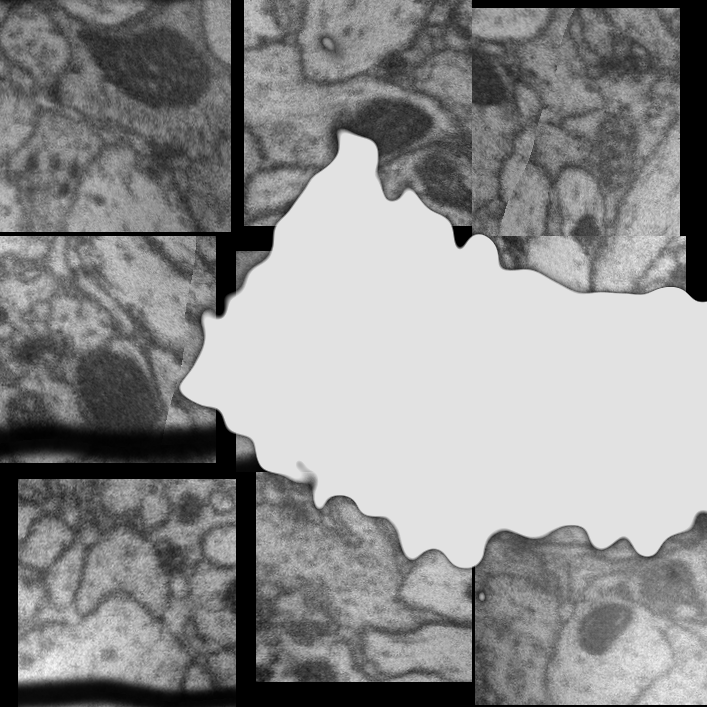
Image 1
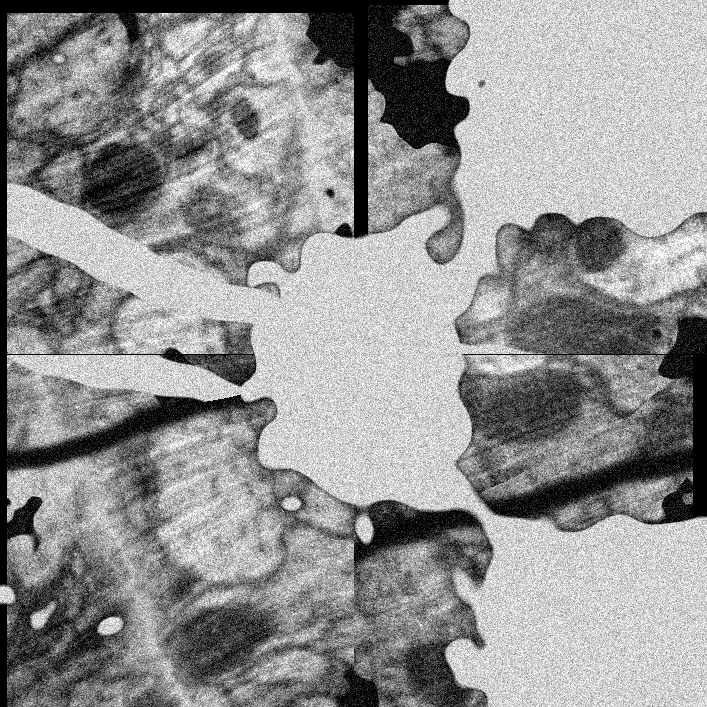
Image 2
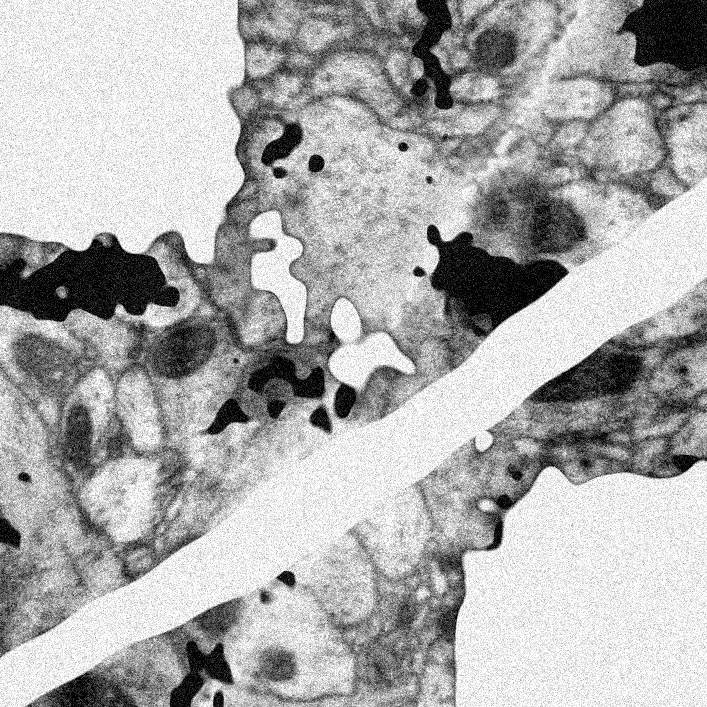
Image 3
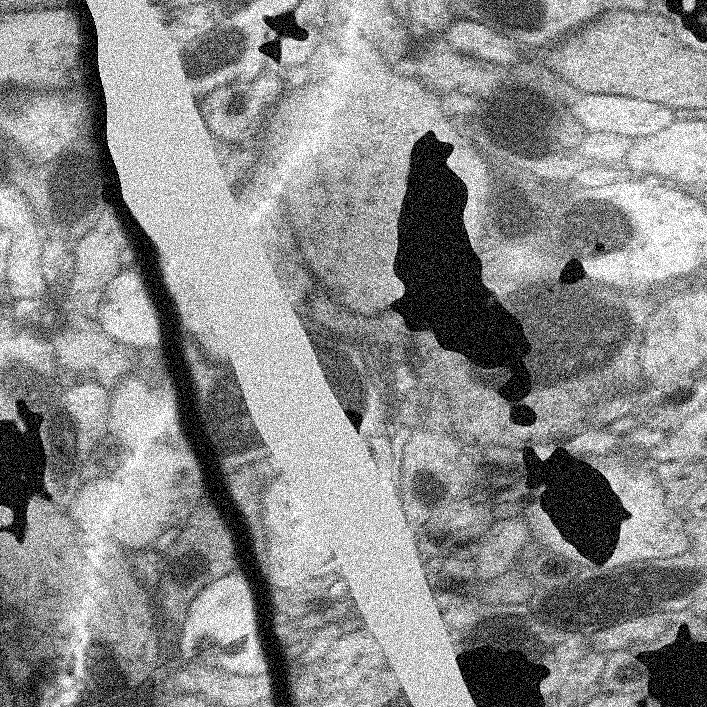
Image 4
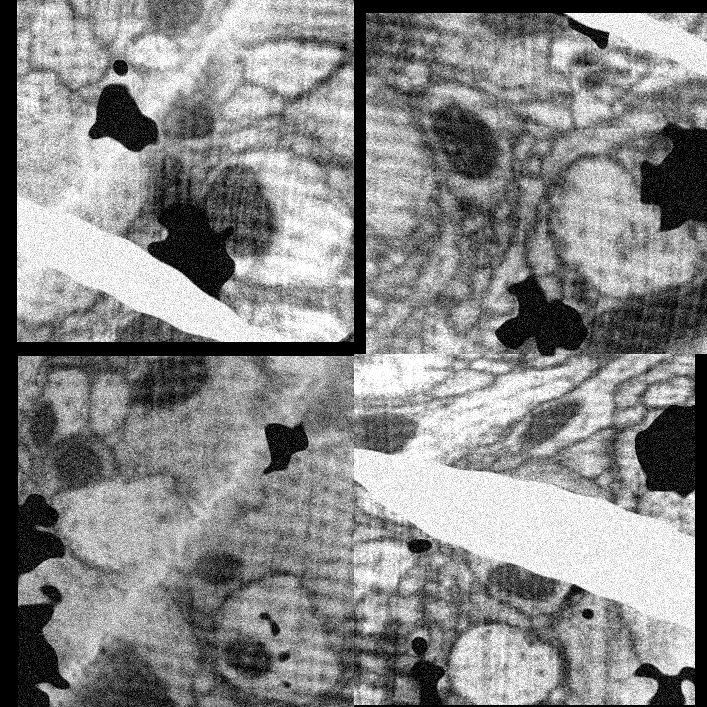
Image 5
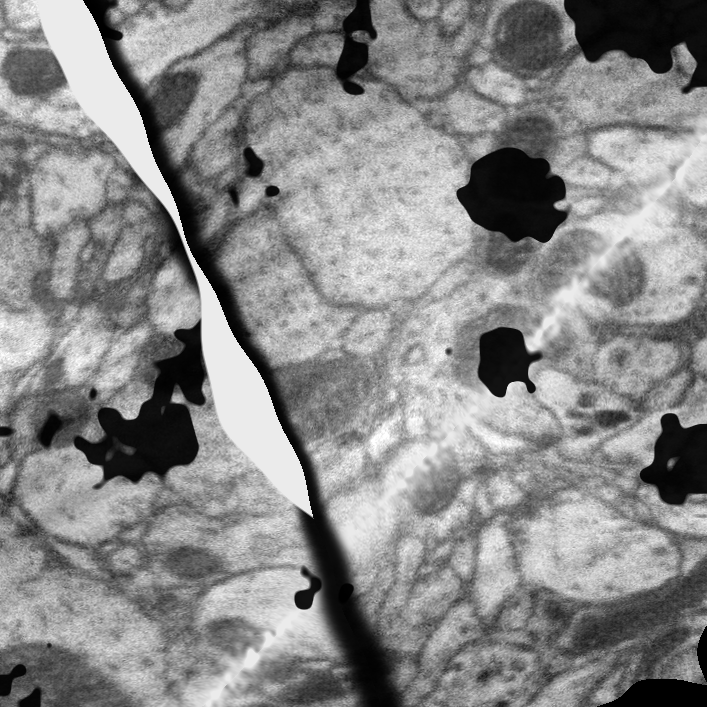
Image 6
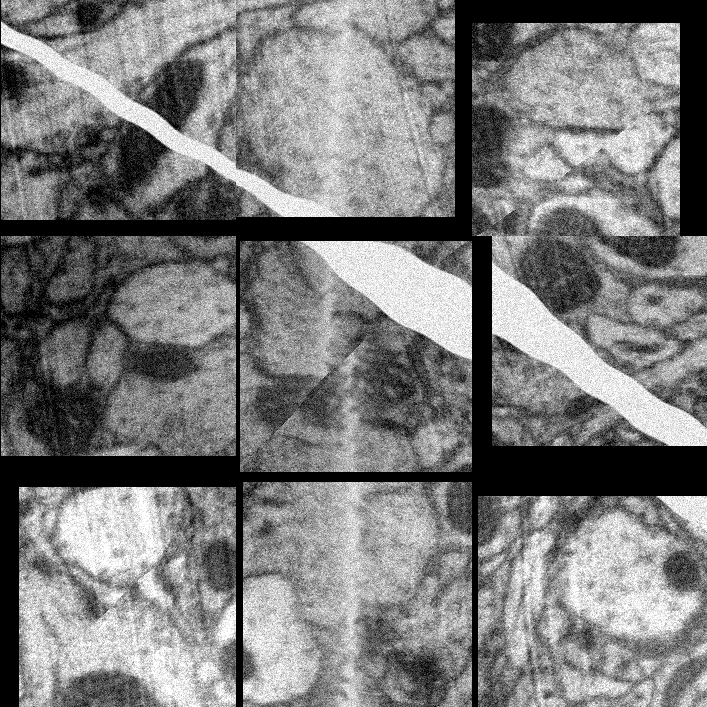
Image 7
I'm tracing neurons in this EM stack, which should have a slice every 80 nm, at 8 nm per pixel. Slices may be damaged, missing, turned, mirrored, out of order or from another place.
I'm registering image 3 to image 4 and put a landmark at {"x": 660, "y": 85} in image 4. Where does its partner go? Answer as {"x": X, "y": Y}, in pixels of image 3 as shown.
{"x": 611, "y": 56}

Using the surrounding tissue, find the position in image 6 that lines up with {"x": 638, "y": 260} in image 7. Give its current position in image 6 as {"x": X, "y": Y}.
{"x": 610, "y": 303}

